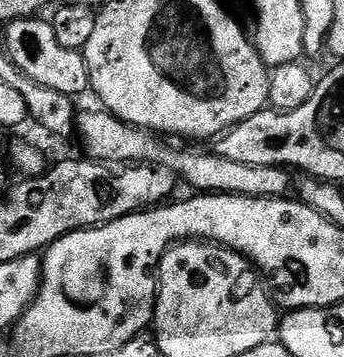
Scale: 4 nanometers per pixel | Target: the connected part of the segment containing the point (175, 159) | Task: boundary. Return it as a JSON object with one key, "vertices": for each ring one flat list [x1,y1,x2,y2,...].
{"vertices":[[98,111,99,113,83,113,80,112,77,117,77,137,79,133,79,137,81,140,83,140,83,149,88,158,92,161,104,161,106,165,156,165,157,167,165,167,169,171,173,171,173,175,176,179,178,179,180,182,188,181,189,184,192,185,194,192,196,194,201,193,228,193,231,197,281,197,284,196,288,191,287,188,292,188,293,185,293,177,291,181,292,174,288,172,286,168,280,167,278,165,274,165,273,167,253,167,249,163,236,163,233,159,225,159,223,156,221,156,220,153,214,152,214,151,208,151,208,153,201,153,199,150,200,148,197,147,191,147,195,149,174,149,171,145,166,145,166,140,163,140,160,136,157,136,156,134,152,133,149,129,138,129,136,125,128,125,126,121,122,121,119,117,114,117,112,113,106,112,106,111]]}

